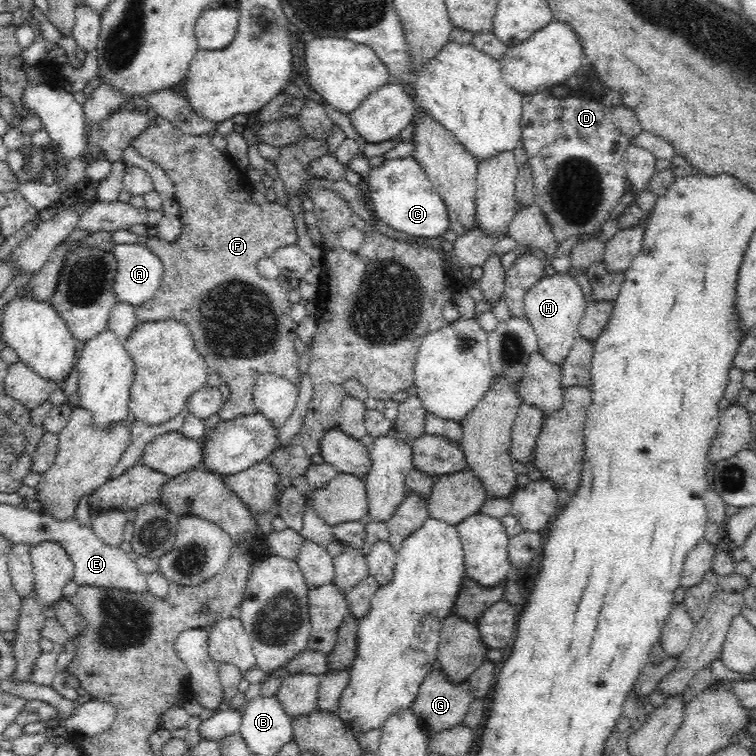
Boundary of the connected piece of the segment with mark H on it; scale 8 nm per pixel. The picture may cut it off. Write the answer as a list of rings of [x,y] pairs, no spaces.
[[[562,271],[544,275],[526,292],[524,303],[525,317],[532,323],[538,335],[539,351],[548,361],[561,366],[578,335],[579,324],[587,308],[578,280],[574,275]]]

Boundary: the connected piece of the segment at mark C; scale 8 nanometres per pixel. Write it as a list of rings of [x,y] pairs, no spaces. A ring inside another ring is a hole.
[[[414,157],[385,160],[382,166],[371,169],[367,187],[376,217],[390,229],[424,239],[442,238],[449,230],[449,217],[442,198],[431,186],[424,168]]]

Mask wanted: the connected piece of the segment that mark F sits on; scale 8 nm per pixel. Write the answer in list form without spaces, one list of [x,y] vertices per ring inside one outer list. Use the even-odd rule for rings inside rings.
[[[154,115],[152,122],[148,128],[144,129],[138,136],[135,136],[130,144],[136,149],[136,151],[144,158],[156,162],[165,172],[170,176],[170,179],[177,185],[177,203],[180,206],[180,221],[182,230],[178,240],[172,242],[166,242],[157,237],[148,239],[148,247],[152,249],[154,255],[160,257],[160,262],[164,263],[164,280],[162,280],[162,286],[160,290],[156,292],[156,295],[144,304],[140,305],[136,310],[136,317],[139,322],[152,322],[158,320],[178,320],[183,322],[191,332],[191,337],[196,343],[196,348],[200,351],[200,354],[204,357],[206,364],[210,371],[215,371],[223,382],[226,382],[231,389],[229,397],[224,401],[222,408],[217,412],[221,422],[234,420],[239,416],[249,415],[255,413],[256,405],[253,401],[253,388],[255,380],[264,373],[273,372],[279,375],[284,375],[292,382],[300,384],[301,373],[298,368],[298,360],[300,360],[301,354],[296,351],[296,344],[294,338],[296,338],[297,322],[290,316],[292,302],[289,300],[289,290],[291,289],[288,281],[288,276],[283,275],[278,280],[270,280],[258,273],[257,262],[260,258],[265,256],[271,256],[271,254],[282,246],[296,245],[298,238],[296,235],[296,224],[294,224],[294,214],[288,208],[282,208],[277,202],[273,204],[266,202],[261,206],[254,205],[252,202],[251,194],[247,189],[247,181],[240,181],[237,178],[236,168],[230,162],[225,152],[220,153],[211,144],[210,137],[206,135],[190,135],[180,131],[177,127],[172,125],[166,118]]]

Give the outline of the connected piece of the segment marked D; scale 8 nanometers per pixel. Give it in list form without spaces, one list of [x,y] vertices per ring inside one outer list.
[[[546,88],[524,96],[521,107],[521,140],[528,152],[527,162],[532,166],[534,203],[542,209],[555,242],[566,242],[572,236],[594,235],[601,230],[604,222],[610,220],[612,211],[626,190],[624,154],[631,138],[616,128],[610,109],[600,98],[578,95],[559,98]]]

